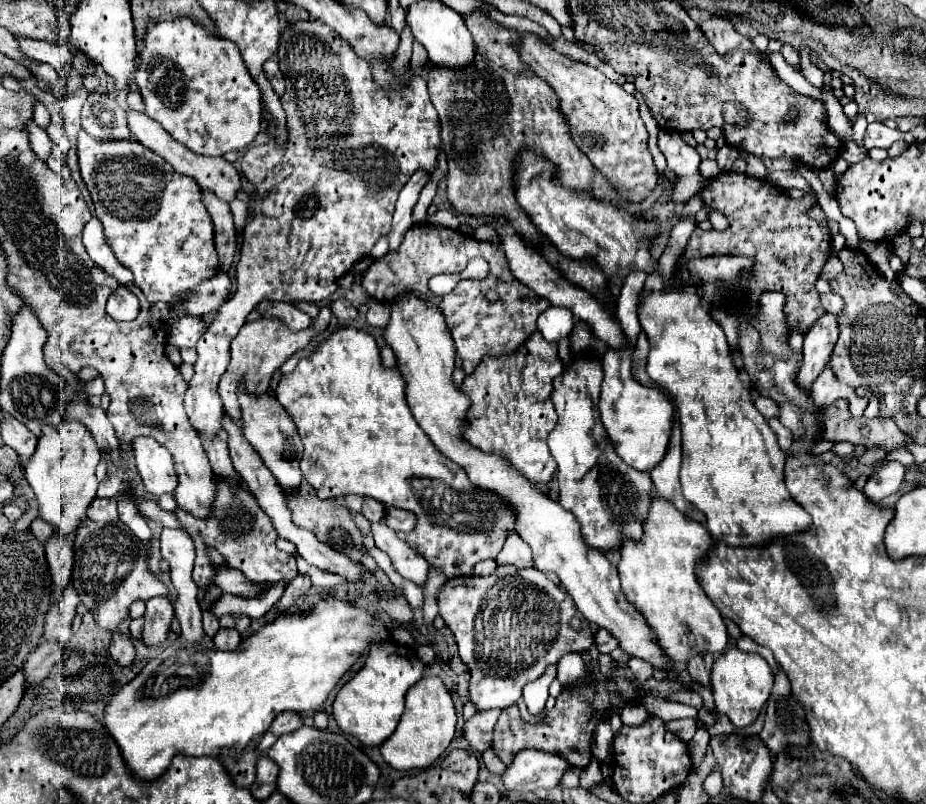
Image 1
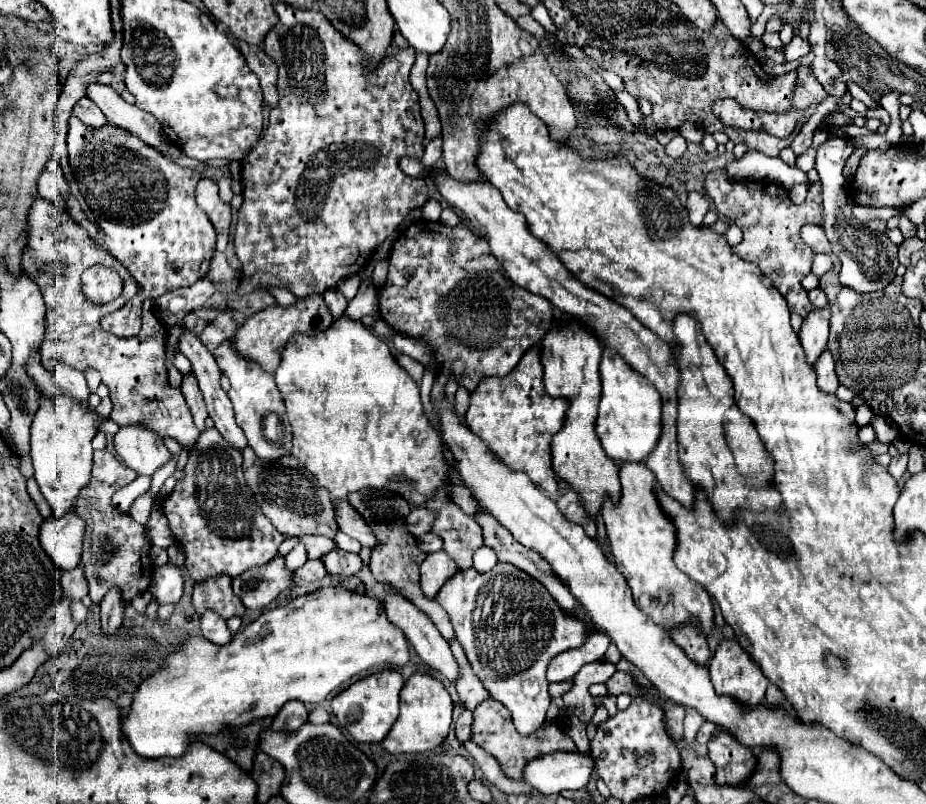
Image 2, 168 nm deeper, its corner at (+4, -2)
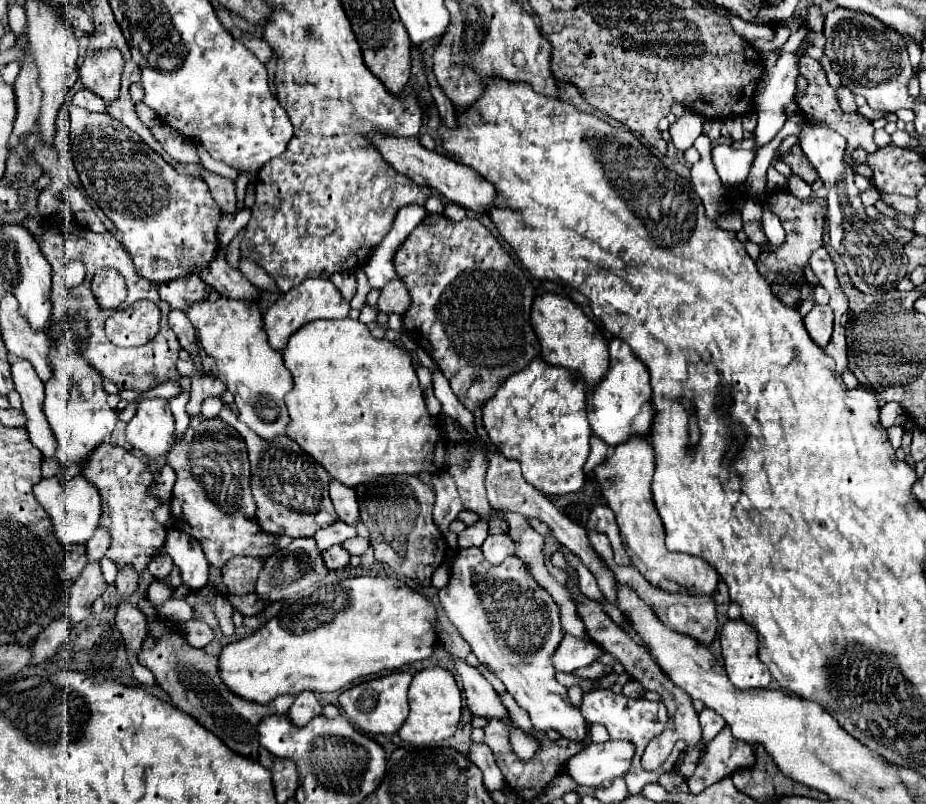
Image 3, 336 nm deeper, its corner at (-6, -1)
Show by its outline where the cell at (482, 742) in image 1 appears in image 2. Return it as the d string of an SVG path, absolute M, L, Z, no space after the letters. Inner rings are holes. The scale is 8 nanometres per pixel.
M465 709L465 711L459 715L457 723L455 723L457 739L459 739L461 743L463 743L463 741L467 741L467 739L471 739L471 723L473 723L473 715L471 715L471 711L469 711L469 709Z

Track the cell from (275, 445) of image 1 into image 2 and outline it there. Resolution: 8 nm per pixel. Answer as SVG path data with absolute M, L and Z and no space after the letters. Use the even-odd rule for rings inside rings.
M233 337L225 339L225 343L221 343L213 351L213 355L215 355L223 375L231 383L231 389L227 391L227 395L231 399L237 425L243 429L243 433L247 437L247 445L257 453L257 457L261 457L261 459L283 457L283 455L291 453L293 435L291 435L291 425L285 415L285 403L275 385L273 373L263 371L261 365L257 365L257 363L245 361L245 357L231 347L231 341L233 341Z

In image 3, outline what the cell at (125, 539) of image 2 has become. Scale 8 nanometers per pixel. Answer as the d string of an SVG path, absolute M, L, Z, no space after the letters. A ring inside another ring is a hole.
M103 442L103 446L95 450L91 466L83 470L83 476L99 490L101 496L101 526L111 536L111 546L105 556L111 558L119 570L123 566L133 566L141 574L143 570L147 570L153 554L163 548L167 536L165 526L161 526L153 518L153 510L159 506L159 502L147 496L147 486L151 484L153 472L147 468L143 458L133 456L121 446L109 446L107 442Z

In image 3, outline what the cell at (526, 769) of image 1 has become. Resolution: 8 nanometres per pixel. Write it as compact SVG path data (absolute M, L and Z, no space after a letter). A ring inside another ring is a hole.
M603 742L587 744L579 754L571 756L567 762L567 776L575 780L577 786L601 786L605 780L623 776L635 754L635 746L629 742Z

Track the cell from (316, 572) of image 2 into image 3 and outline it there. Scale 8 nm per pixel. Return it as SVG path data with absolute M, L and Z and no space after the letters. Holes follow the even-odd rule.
M339 544L323 550L323 552L321 552L321 558L323 558L325 568L327 568L329 572L341 570L341 568L345 568L345 566L349 564L349 552L343 550Z

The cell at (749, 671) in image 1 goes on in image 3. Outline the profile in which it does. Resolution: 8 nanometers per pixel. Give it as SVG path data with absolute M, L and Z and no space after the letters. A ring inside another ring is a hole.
M729 620L721 630L725 672L737 688L769 688L771 674L757 658L755 630L743 620Z

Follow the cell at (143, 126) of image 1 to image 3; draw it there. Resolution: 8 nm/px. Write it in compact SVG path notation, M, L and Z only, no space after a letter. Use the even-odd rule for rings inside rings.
M105 50L87 56L79 66L81 82L87 90L101 96L105 102L119 98L119 82L123 72L123 56L119 50Z

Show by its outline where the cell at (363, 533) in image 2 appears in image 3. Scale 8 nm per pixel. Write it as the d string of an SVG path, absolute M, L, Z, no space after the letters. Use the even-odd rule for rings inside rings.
M331 480L329 494L335 506L335 512L345 524L357 524L359 522L359 502L357 502L357 492L349 486L343 486L341 482Z

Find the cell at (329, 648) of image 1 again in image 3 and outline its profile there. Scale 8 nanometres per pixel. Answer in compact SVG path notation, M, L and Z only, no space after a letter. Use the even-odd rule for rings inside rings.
M349 578L335 584L333 592L315 592L299 602L281 608L261 630L255 634L231 642L221 648L219 654L219 678L223 684L239 698L269 704L277 696L291 694L297 696L305 690L309 692L337 692L351 688L355 680L365 678L369 674L377 674L381 670L399 670L407 664L429 658L433 646L437 642L435 624L437 614L431 602L419 592L397 586L395 580L389 578Z

